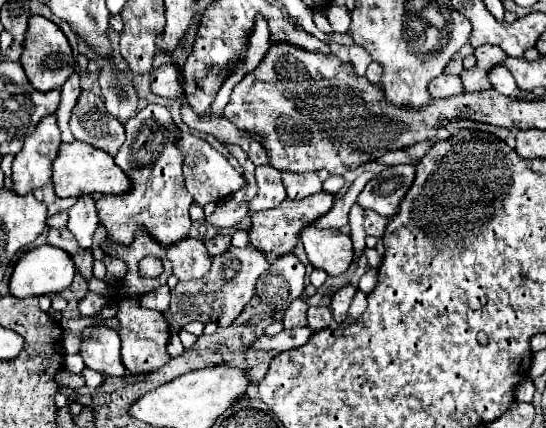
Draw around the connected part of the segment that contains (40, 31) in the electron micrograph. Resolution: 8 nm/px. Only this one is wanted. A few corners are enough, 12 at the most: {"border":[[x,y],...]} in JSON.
{"border":[[29,18],[21,66],[39,92],[75,72],[57,24]]}

